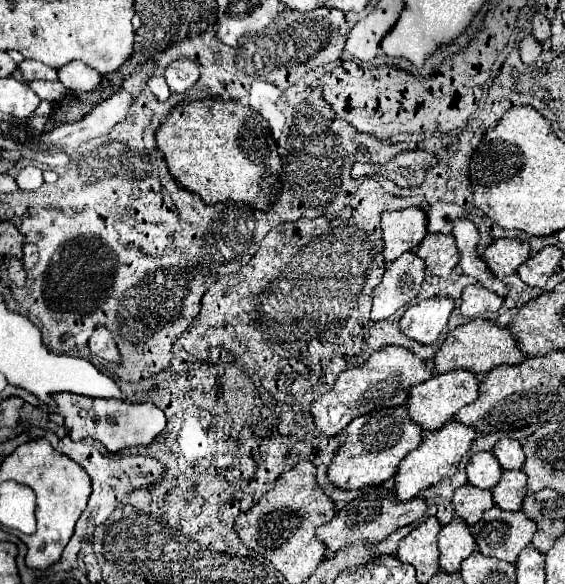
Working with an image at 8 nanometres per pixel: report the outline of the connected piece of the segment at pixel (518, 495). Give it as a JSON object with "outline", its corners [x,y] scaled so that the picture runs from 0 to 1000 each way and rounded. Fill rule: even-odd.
{"outline":[[[892,805],[885,825],[871,836],[874,863],[888,873],[920,873],[931,853],[935,815],[924,805]]]}

